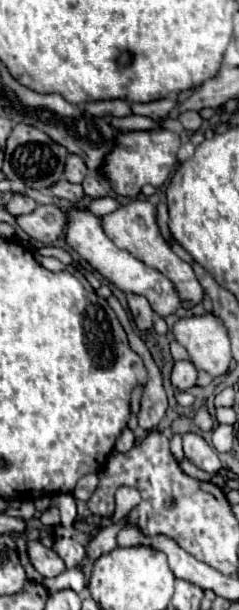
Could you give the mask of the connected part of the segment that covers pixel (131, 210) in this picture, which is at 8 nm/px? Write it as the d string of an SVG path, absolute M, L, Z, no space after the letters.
M131 201L131 203L123 205L121 209L113 211L111 215L105 215L103 217L103 227L119 249L129 251L133 257L137 257L145 265L161 271L167 277L175 285L185 309L191 309L191 307L203 303L205 291L203 291L201 283L197 281L191 265L187 261L183 261L181 257L177 257L171 251L171 247L167 245L165 237L159 231L159 225L157 225L157 209L149 201Z

